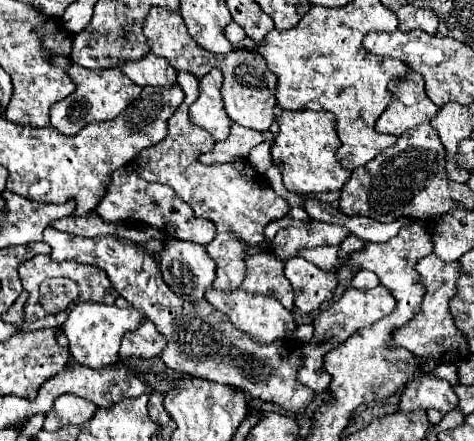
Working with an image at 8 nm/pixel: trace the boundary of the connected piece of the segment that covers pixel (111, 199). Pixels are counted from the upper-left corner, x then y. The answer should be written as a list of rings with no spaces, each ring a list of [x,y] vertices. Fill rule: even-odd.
[[[123,166],[113,172],[111,186],[109,186],[107,194],[103,196],[103,200],[99,202],[99,206],[95,208],[95,212],[99,214],[99,218],[103,218],[107,222],[125,222],[129,218],[135,218],[135,220],[147,222],[151,226],[167,228],[167,230],[171,230],[169,234],[173,234],[173,238],[199,242],[203,246],[207,246],[217,234],[215,226],[211,226],[209,220],[199,220],[193,216],[193,212],[189,212],[185,202],[179,200],[179,196],[175,196],[173,188],[147,182],[141,176],[137,176],[129,166]]]

